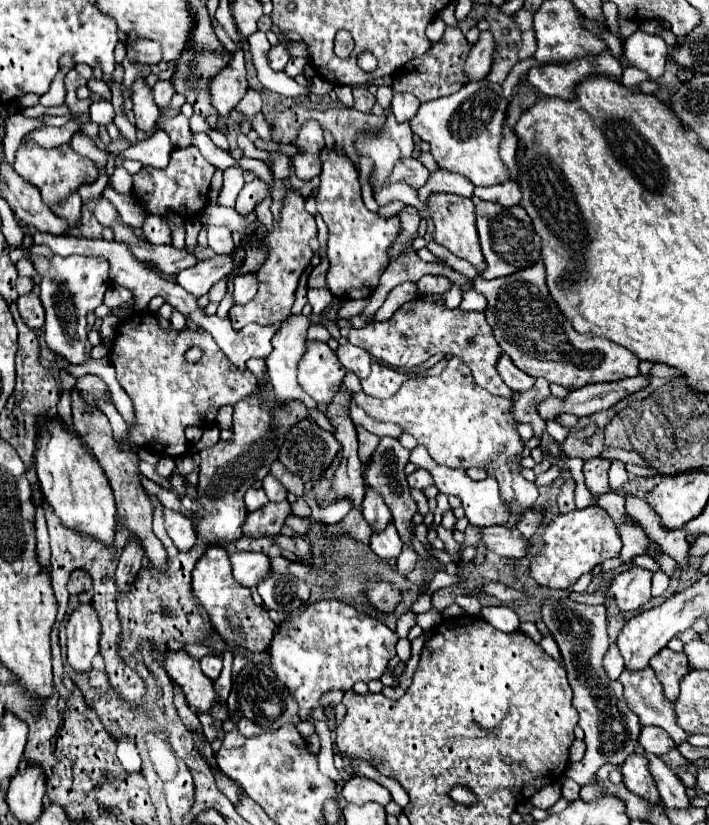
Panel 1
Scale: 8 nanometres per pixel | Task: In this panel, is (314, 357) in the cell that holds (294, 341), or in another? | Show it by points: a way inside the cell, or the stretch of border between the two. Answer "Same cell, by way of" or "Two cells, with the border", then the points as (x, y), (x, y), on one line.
Two cells, with the border (308, 341), (306, 343), (307, 351), (298, 363), (298, 383), (317, 402), (318, 408)

